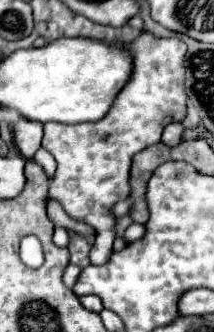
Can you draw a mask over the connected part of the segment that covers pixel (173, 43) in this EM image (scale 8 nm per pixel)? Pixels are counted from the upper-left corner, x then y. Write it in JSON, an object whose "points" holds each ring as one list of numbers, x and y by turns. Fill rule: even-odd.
{"points":[[141,33,135,41,123,45,123,49,131,55,133,71,103,119,77,125,43,125,43,147,57,161,49,197,57,199,71,217,89,223,97,231,89,255,91,265,103,265,111,257,115,239,115,217,111,215,111,207,129,197,131,157,137,151,159,143,163,127,173,121,183,121,187,111,183,75,183,55,187,45,181,39,159,39,151,33]]}

